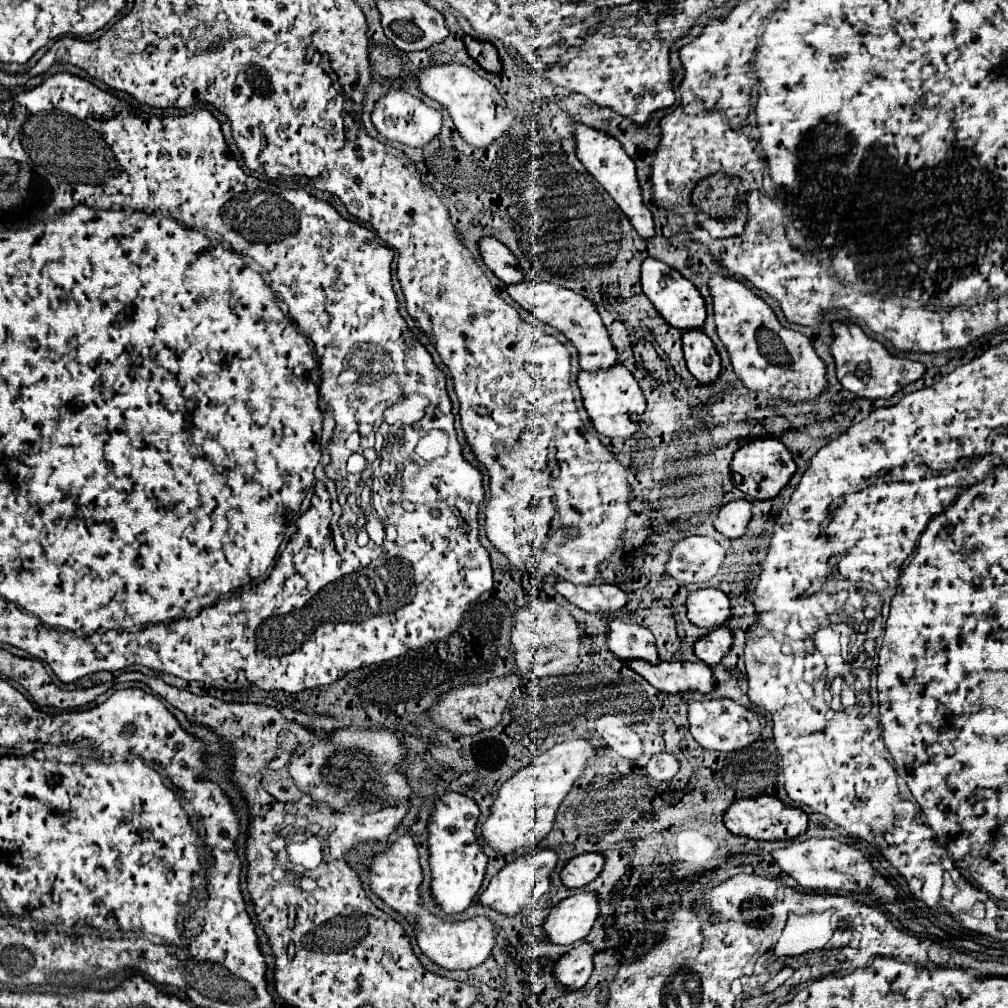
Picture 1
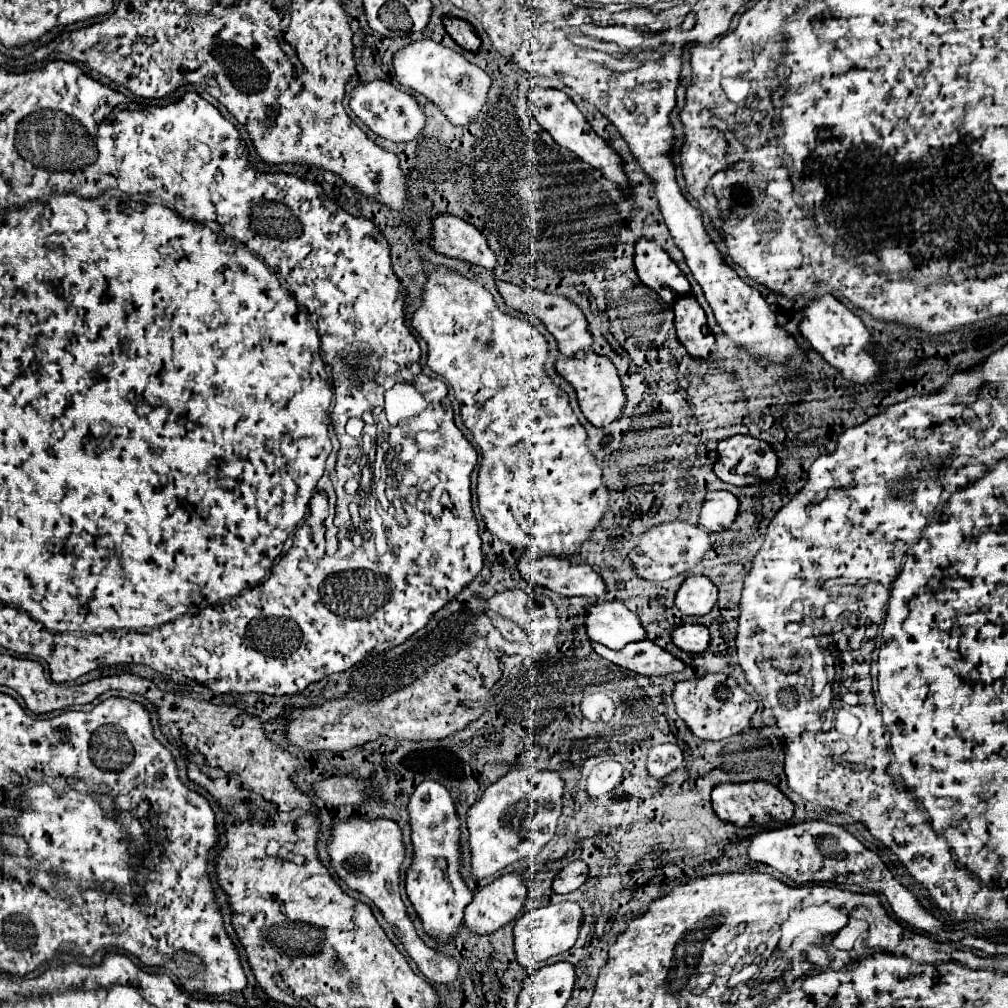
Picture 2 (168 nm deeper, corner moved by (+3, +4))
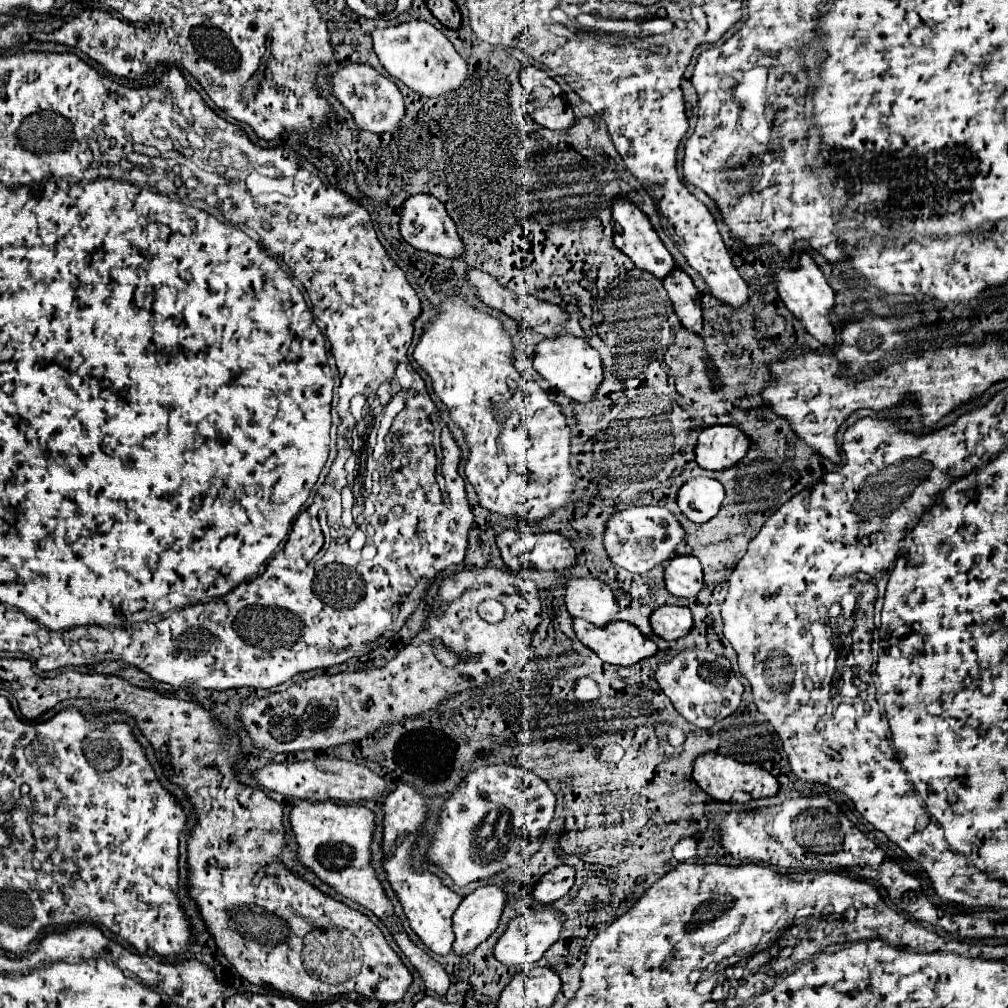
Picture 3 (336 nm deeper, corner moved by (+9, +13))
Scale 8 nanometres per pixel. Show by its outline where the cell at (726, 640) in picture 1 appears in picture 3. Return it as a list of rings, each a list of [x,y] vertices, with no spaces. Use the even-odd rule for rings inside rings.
[[[666,605],[656,609],[650,615],[650,623],[656,635],[660,635],[666,641],[678,641],[686,637],[692,631],[694,619],[692,611],[688,607],[678,607],[678,605]]]

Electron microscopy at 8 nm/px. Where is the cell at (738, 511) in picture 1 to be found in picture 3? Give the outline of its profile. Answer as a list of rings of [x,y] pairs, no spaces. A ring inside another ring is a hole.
[[[696,477],[682,485],[678,493],[680,511],[694,523],[708,523],[718,515],[724,501],[724,487],[710,477]]]

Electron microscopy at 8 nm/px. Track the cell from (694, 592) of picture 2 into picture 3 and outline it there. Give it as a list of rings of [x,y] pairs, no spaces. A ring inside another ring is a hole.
[[[678,555],[666,567],[666,589],[676,597],[696,597],[702,589],[702,567],[692,555]]]

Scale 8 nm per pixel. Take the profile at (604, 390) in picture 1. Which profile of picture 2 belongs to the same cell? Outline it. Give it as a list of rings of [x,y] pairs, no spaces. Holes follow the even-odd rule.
[[[586,350],[586,352],[572,356],[572,358],[558,356],[558,360],[554,362],[554,368],[576,390],[580,410],[590,424],[594,424],[596,428],[608,426],[610,422],[614,422],[620,416],[624,402],[626,402],[626,396],[624,396],[624,388],[618,378],[618,372],[616,372],[610,358],[598,356],[592,350]]]

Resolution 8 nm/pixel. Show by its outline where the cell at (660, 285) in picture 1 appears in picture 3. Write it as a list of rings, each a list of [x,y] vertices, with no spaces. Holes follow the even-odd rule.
[[[624,199],[614,201],[614,205],[612,205],[612,227],[614,227],[614,243],[616,243],[616,247],[620,251],[624,251],[638,269],[644,269],[644,271],[652,273],[658,279],[664,279],[674,271],[676,263],[674,263],[672,255],[664,247],[658,233],[652,229],[648,217],[634,203],[624,201]]]

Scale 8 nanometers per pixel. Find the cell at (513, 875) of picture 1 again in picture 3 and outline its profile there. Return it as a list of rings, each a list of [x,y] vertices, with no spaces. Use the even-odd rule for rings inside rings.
[[[482,885],[462,899],[454,911],[454,951],[468,953],[496,931],[506,907],[506,893],[498,885]]]

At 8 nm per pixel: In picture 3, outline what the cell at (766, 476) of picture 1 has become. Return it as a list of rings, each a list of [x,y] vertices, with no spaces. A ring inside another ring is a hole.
[[[736,425],[706,427],[696,443],[696,463],[702,469],[724,471],[736,465],[750,449],[750,437]]]

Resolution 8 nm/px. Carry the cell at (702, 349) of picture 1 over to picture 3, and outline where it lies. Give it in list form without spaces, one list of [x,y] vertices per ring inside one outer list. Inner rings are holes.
[[[678,267],[670,277],[664,279],[664,289],[668,291],[668,297],[674,303],[674,311],[686,331],[700,333],[702,331],[702,307],[700,307],[700,295],[694,287],[692,279],[682,273]]]

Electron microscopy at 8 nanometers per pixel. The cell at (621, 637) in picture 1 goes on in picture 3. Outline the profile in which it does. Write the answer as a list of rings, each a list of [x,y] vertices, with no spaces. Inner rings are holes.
[[[570,579],[566,583],[566,607],[570,611],[572,617],[580,617],[592,625],[598,625],[598,627],[606,627],[608,623],[612,623],[618,615],[618,603],[616,603],[616,597],[612,593],[612,589],[602,583],[600,579]]]

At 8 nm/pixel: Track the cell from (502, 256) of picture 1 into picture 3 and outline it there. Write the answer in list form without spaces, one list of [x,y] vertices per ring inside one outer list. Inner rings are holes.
[[[414,195],[402,205],[402,223],[400,223],[402,237],[416,249],[428,251],[442,257],[462,257],[464,255],[464,243],[456,231],[454,221],[446,213],[444,205],[432,197],[432,195]]]

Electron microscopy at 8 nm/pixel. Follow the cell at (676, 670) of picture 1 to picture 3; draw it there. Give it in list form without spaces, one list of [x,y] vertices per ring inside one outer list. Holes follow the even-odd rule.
[[[574,619],[576,637],[610,665],[634,665],[656,653],[656,643],[626,621],[614,621],[606,629],[596,629],[582,619]]]

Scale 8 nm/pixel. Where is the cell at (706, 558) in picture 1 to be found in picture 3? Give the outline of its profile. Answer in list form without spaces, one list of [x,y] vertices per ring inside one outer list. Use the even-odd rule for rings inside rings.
[[[628,507],[614,517],[610,517],[604,537],[604,549],[608,551],[610,559],[630,571],[630,573],[646,573],[658,565],[664,565],[676,555],[676,547],[686,539],[684,527],[678,523],[674,513],[662,507]]]

